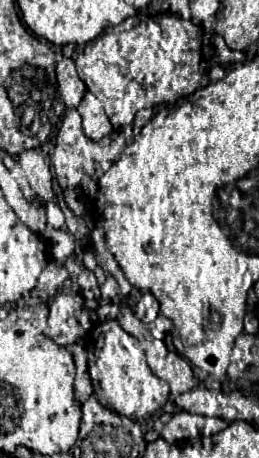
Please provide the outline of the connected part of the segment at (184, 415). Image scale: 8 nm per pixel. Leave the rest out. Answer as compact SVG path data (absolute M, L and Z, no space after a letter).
M180 410L160 428L160 436L168 442L174 442L174 440L198 436L202 432L220 432L224 426L226 426L224 418L196 416Z

